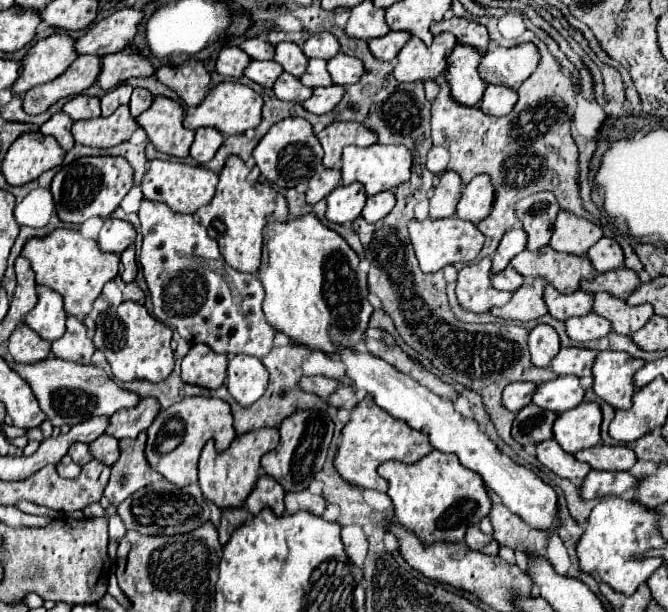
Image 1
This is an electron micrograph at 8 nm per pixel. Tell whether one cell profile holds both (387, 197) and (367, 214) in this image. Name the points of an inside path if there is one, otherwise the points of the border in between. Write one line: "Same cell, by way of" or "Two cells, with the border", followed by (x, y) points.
Same cell, by way of (369, 214)

